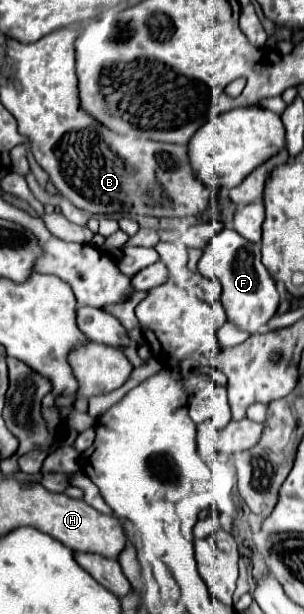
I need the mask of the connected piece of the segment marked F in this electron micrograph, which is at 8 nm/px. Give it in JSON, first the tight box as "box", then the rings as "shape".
{"box":[199,228,279,334],"shape":[[[225,228],[209,242],[203,258],[199,260],[199,272],[205,278],[217,278],[223,284],[221,300],[227,318],[251,334],[259,332],[279,308],[279,294],[275,288],[275,280],[261,264],[259,244],[245,240],[235,230]]]}

